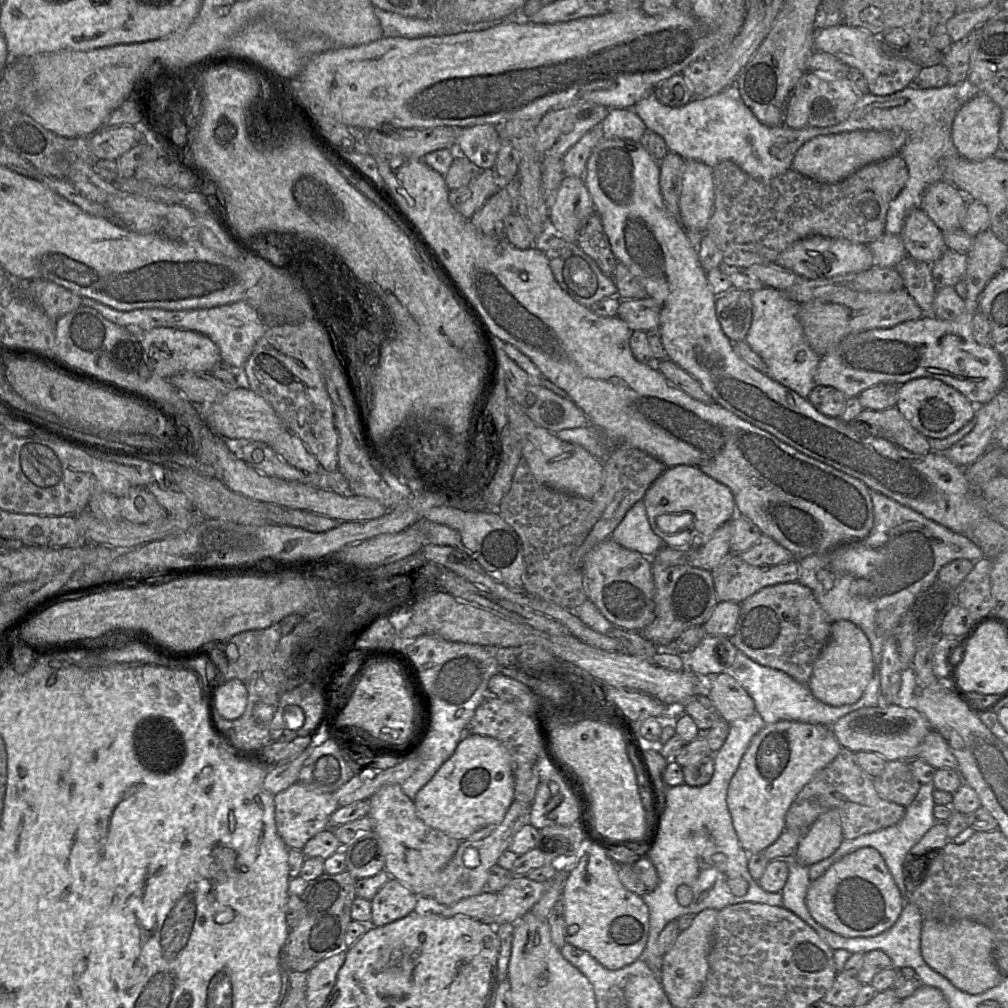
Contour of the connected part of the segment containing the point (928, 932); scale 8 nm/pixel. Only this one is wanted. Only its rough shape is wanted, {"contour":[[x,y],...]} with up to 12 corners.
{"contour":[[969,919],[924,920],[921,954],[968,994],[1003,979],[993,933]]}

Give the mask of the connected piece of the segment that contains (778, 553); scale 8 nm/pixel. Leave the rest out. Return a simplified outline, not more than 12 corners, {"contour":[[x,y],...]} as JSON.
{"contour":[[763,535],[739,555],[752,566],[795,560],[789,550]]}

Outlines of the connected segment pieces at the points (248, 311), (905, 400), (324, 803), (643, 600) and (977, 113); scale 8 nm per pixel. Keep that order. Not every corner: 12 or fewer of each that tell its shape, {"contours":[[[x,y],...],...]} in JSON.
{"contours":[[[82,297],[122,327],[201,333],[244,367],[267,324],[246,301],[192,310],[118,310]],[[932,378],[898,386],[896,408],[927,439],[974,418],[971,402]],[[298,782],[276,794],[277,832],[302,850],[327,829],[334,793]],[[611,538],[584,557],[585,593],[614,627],[655,617],[651,559]],[[978,93],[951,129],[960,156],[992,157],[1001,146],[1000,107]]]}

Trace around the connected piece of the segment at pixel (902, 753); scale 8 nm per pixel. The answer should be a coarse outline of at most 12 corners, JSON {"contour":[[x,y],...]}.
{"contour":[[879,704],[831,728],[841,747],[915,759],[932,730],[907,704]]}

